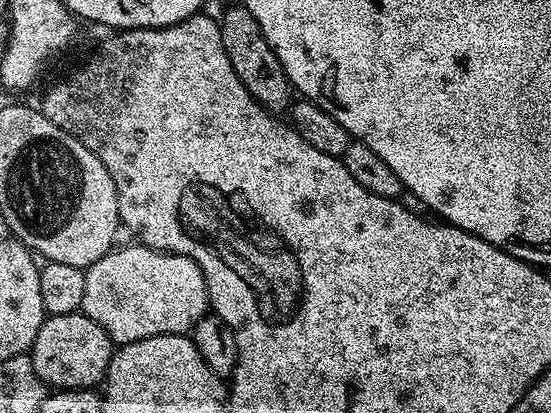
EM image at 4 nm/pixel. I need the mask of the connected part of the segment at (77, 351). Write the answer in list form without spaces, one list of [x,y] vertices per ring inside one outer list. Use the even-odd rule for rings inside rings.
[[[82,312],[53,314],[45,317],[38,336],[32,342],[30,357],[32,368],[45,387],[60,390],[96,388],[103,383],[114,353],[114,343],[94,320]]]

